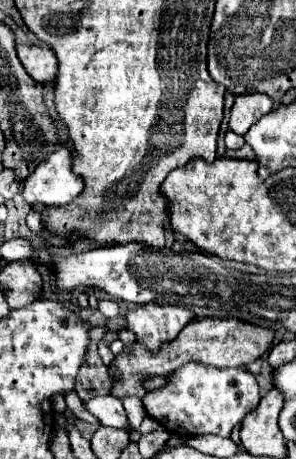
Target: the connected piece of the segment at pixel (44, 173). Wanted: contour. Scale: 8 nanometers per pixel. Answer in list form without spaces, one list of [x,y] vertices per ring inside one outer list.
[[[65,146],[49,154],[35,172],[23,180],[21,196],[33,206],[41,202],[43,206],[69,204],[83,192],[83,178],[73,172],[71,154]]]

